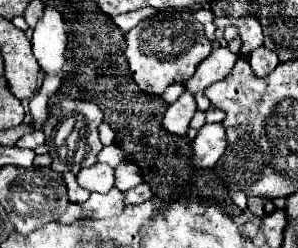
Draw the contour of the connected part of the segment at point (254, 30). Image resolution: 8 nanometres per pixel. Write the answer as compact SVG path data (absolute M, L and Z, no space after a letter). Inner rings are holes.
M215 17L214 25L216 27L236 26L238 27L238 35L242 39L242 47L240 47L240 57L248 57L254 49L258 49L262 45L262 29L256 17Z

